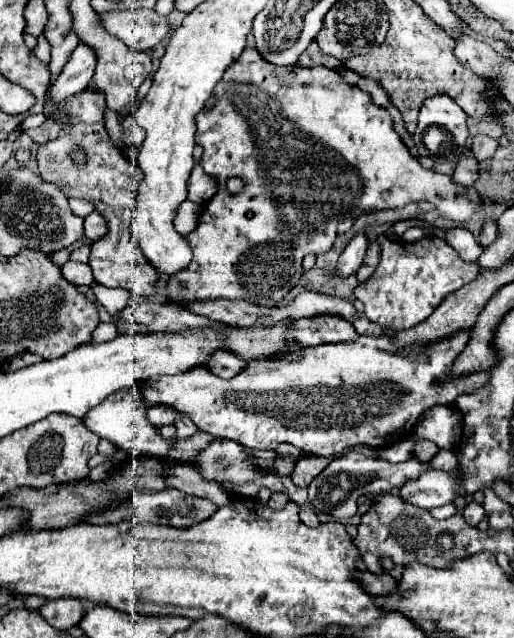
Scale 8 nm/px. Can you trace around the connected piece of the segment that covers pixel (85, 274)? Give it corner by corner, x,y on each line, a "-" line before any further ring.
68,260
64,266
62,266
62,274
64,278
74,284
74,286
92,286
94,284
94,276
92,276
92,268
88,264
82,264
82,262
74,262
74,260

